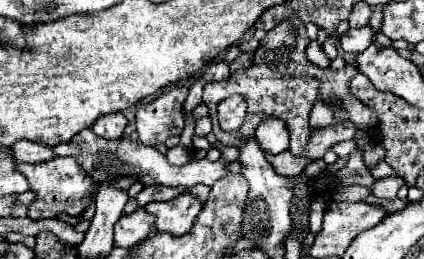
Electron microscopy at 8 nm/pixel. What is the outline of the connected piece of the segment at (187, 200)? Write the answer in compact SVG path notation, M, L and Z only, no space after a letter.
M189 192L169 200L169 202L153 202L147 204L145 210L155 216L157 232L169 232L173 236L181 236L189 232L197 214L201 212L201 202Z

